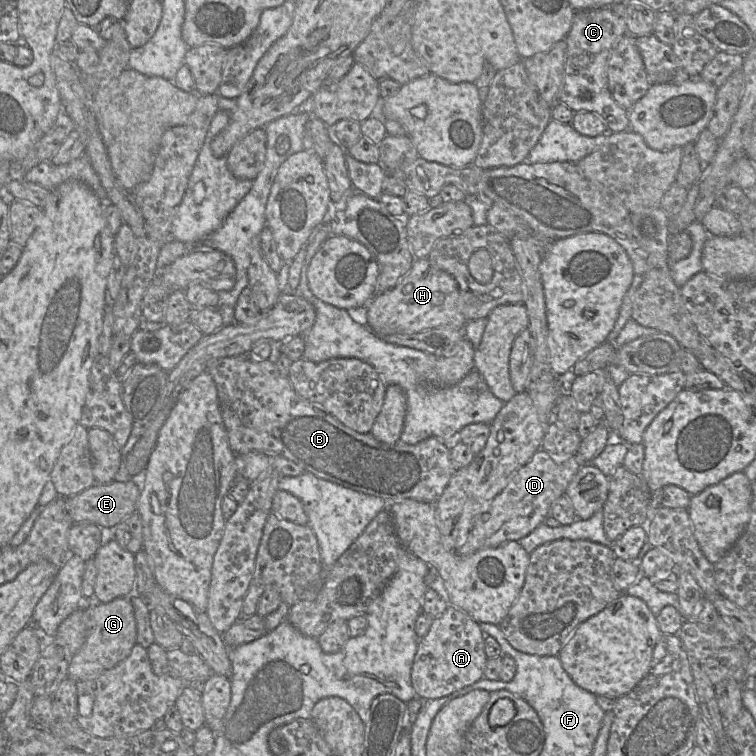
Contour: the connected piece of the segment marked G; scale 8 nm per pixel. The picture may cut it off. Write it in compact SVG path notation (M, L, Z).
M119 597L108 603L95 603L91 607L93 629L83 645L72 657L68 677L74 682L92 679L126 659L136 644L136 620L129 597Z

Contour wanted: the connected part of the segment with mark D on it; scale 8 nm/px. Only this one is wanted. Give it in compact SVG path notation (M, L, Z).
M540 448L530 461L512 476L487 510L477 517L467 539L455 553L464 557L510 541L519 541L527 536L549 517L553 502L565 494L569 483L582 465L584 463L577 453L562 463L556 463L547 451Z

